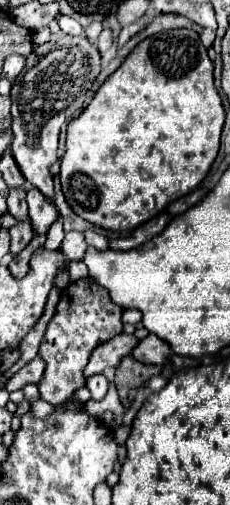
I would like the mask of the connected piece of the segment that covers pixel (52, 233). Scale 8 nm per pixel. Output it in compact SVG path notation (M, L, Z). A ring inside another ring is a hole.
M58 216L58 220L50 226L50 230L48 230L46 236L48 236L48 240L44 242L44 248L48 248L48 250L60 248L62 238L64 238L64 232L62 232L62 216Z

